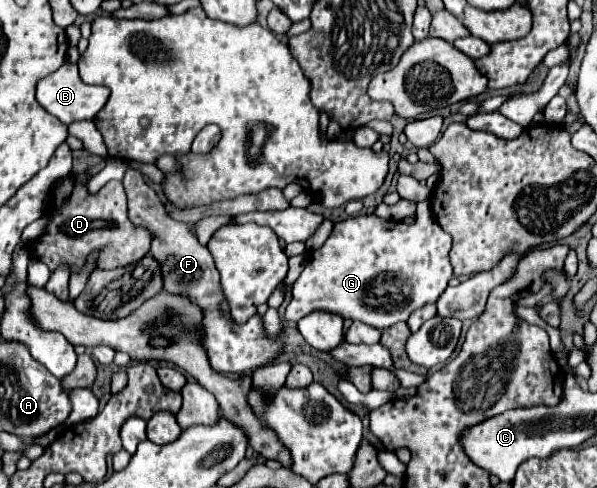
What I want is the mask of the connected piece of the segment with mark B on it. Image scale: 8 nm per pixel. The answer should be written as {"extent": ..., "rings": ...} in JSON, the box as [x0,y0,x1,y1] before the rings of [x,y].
{"extent":[37,62,109,124],"rings":[[[65,62],[57,72],[45,76],[37,84],[37,102],[55,118],[59,118],[63,124],[71,124],[77,120],[93,120],[97,112],[105,106],[109,98],[107,86],[89,86],[79,78],[77,66],[71,62]]]}

